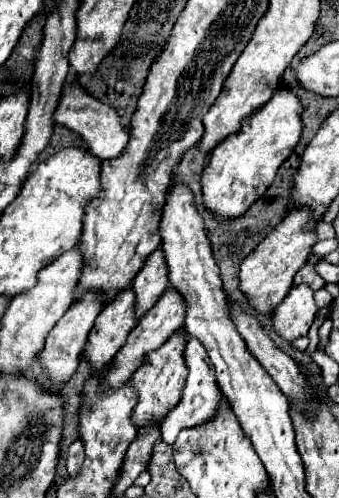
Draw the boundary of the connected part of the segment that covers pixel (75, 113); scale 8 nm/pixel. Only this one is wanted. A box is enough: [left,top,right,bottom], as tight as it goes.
[55,77,129,159]

